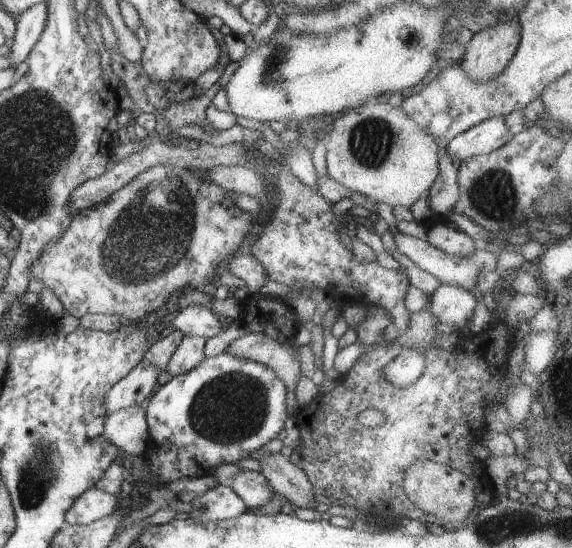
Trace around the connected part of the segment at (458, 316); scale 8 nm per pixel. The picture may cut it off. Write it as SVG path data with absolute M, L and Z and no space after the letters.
M442 283L430 295L431 311L439 322L455 324L458 335L461 328L472 318L477 300L475 295L465 288Z

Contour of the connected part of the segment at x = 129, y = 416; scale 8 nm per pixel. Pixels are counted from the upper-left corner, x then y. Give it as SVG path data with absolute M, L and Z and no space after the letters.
M140 404L108 414L103 427L105 437L120 450L144 456L149 434L145 409Z

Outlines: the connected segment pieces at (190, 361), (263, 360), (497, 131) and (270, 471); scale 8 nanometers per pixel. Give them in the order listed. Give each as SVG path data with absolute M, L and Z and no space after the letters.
M185 335L170 356L167 371L174 376L186 374L189 370L195 369L205 359L203 348L206 341L203 338Z
M254 332L247 333L232 341L226 351L237 357L255 360L256 362L271 368L276 373L276 376L284 381L284 384L290 392L296 388L296 383L301 377L298 350L292 350L288 343L273 339L270 335Z
M496 115L455 136L445 148L451 159L458 164L474 155L487 155L510 142L515 132L504 120L502 115Z
M281 453L268 454L260 461L261 473L275 494L284 496L292 506L302 509L312 509L316 506L314 487L308 475L292 464L289 458Z

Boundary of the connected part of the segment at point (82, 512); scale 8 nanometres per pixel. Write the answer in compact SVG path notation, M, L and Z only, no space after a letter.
M92 487L85 490L65 514L66 525L87 525L111 515L118 508L117 497Z

